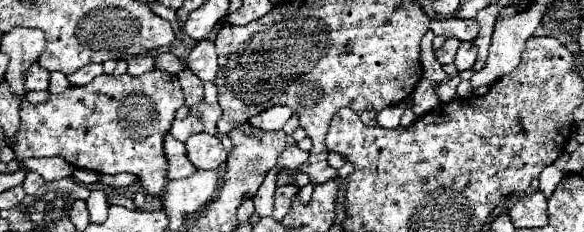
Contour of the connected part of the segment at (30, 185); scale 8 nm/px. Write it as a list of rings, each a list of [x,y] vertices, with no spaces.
[[[26,170],[26,172],[28,172],[28,176],[26,176],[22,188],[24,188],[26,194],[34,194],[34,192],[44,184],[44,180],[42,180],[42,176],[36,174],[36,172],[30,172],[30,170]]]

